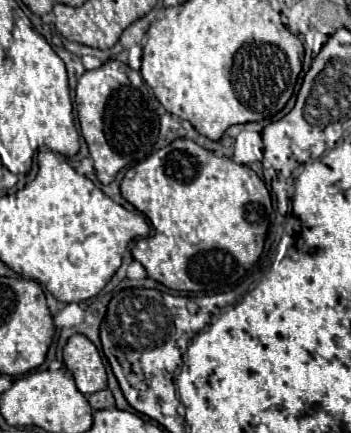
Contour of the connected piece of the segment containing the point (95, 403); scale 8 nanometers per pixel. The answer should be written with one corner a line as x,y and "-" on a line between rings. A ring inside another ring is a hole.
103,388
101,392
89,394
87,400
89,400
93,410
103,410
103,408
113,408
115,406
115,400
113,400
113,394
109,392
109,388

